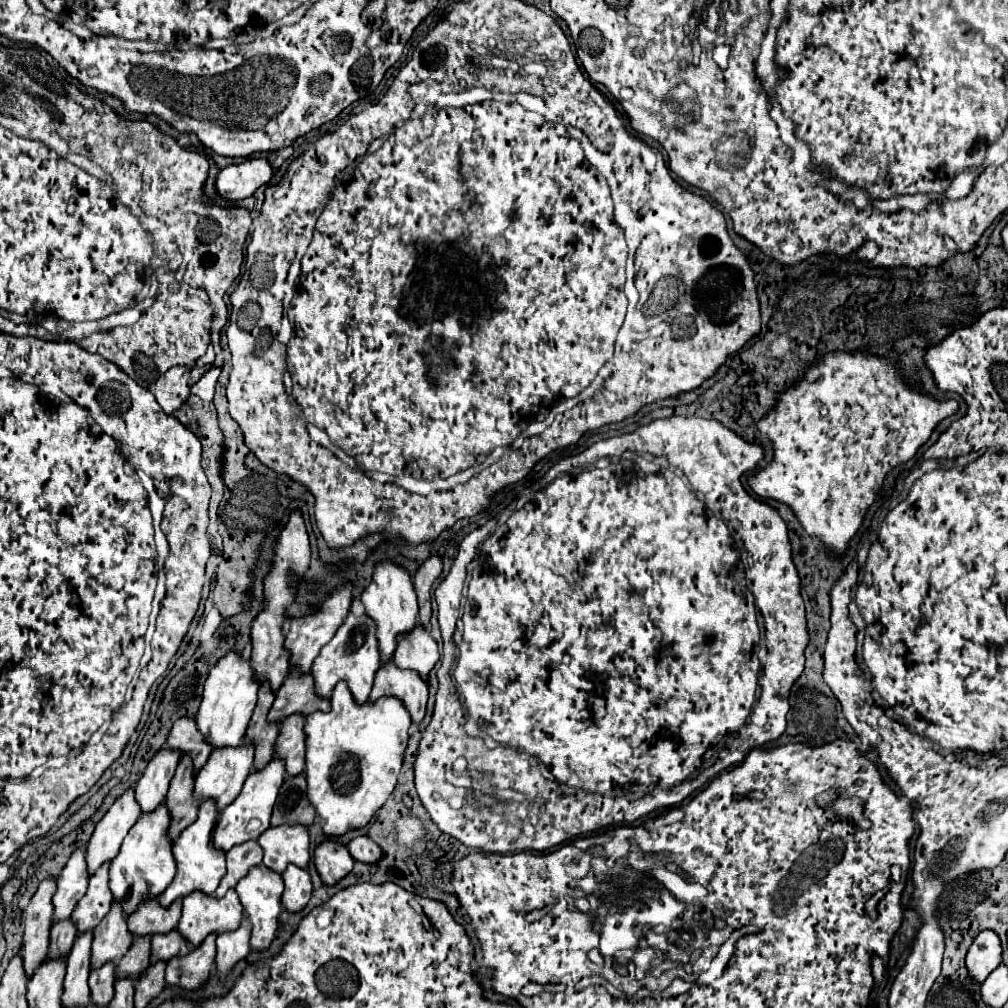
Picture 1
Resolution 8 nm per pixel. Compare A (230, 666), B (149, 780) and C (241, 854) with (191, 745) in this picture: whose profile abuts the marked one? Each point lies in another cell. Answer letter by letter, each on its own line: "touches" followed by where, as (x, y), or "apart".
A: touches (201, 735)
B: touches (171, 751)
C: apart

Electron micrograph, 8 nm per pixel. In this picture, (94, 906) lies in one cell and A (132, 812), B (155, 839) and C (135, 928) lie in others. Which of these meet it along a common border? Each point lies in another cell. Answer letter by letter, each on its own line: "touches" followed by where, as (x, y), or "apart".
A: touches (98, 868)
B: touches (108, 884)
C: apart

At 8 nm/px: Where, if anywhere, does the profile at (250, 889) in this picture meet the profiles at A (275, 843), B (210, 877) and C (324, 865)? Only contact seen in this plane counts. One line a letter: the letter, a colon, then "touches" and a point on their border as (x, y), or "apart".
A: touches (271, 869)
B: apart
C: apart

